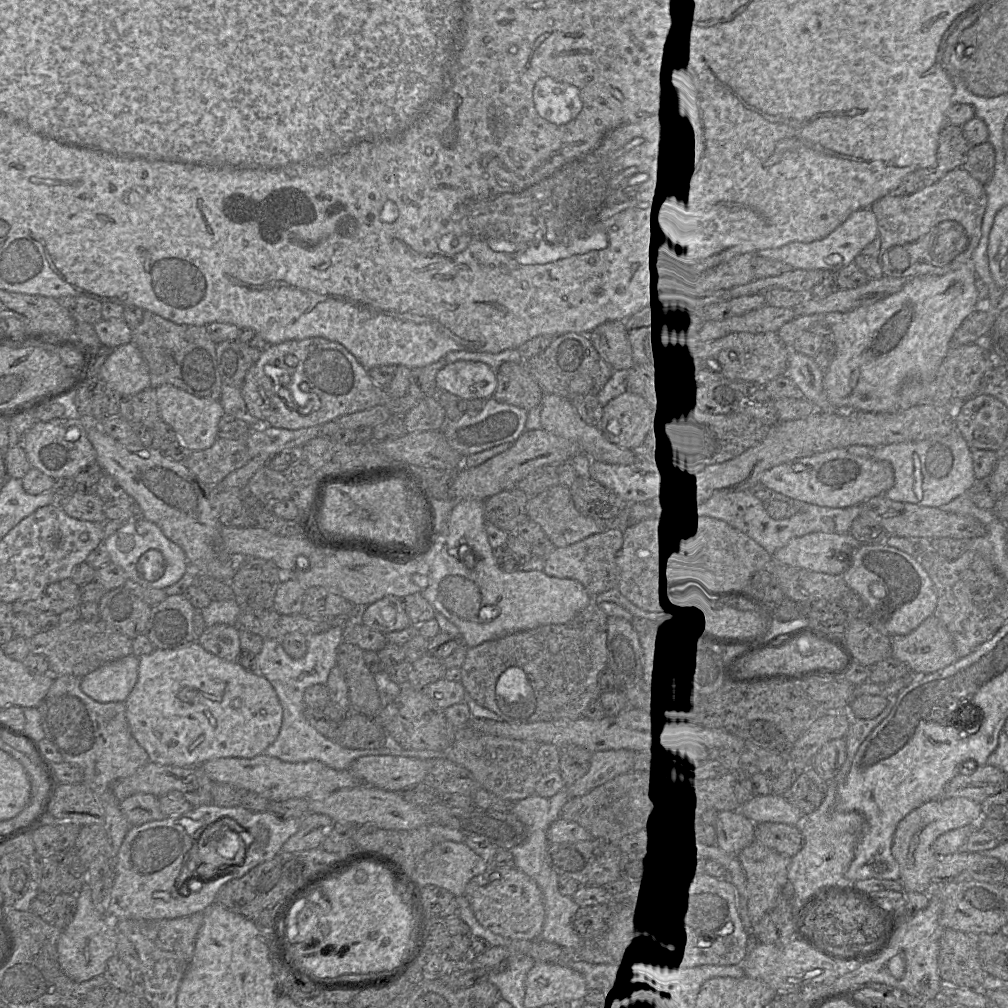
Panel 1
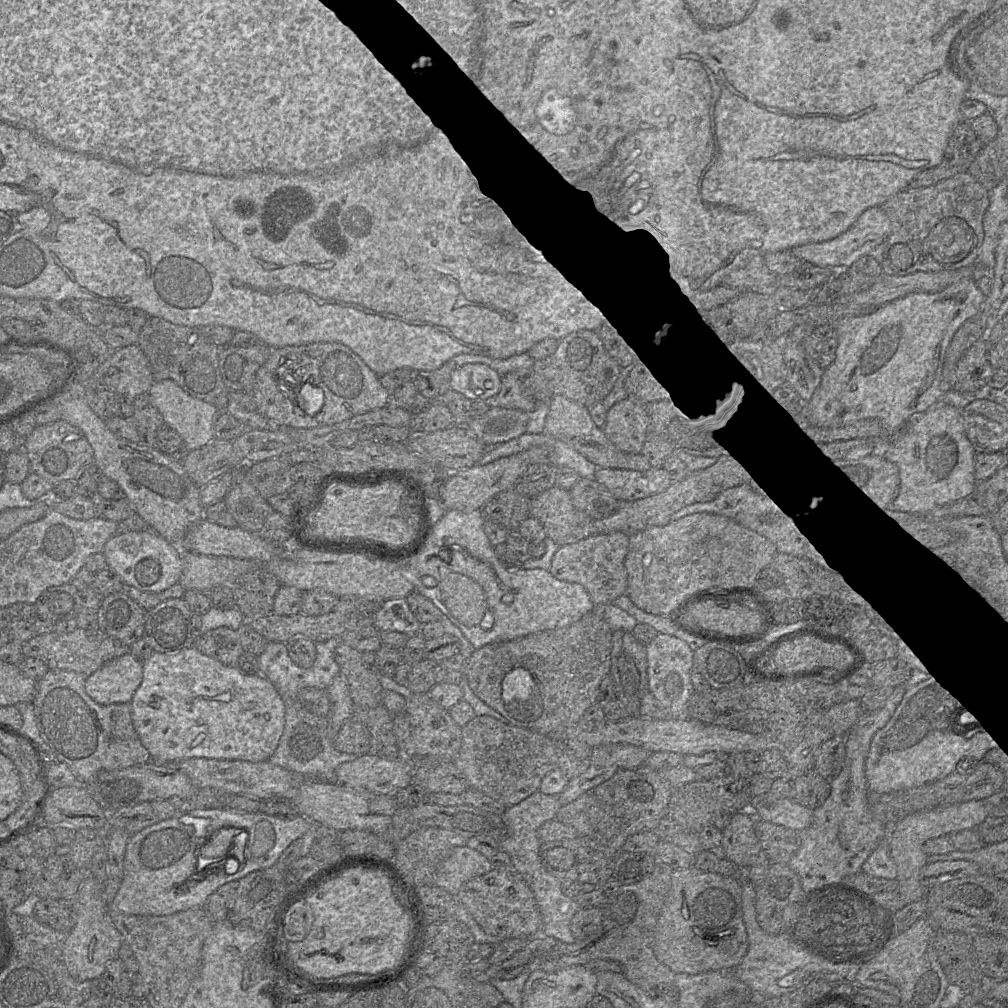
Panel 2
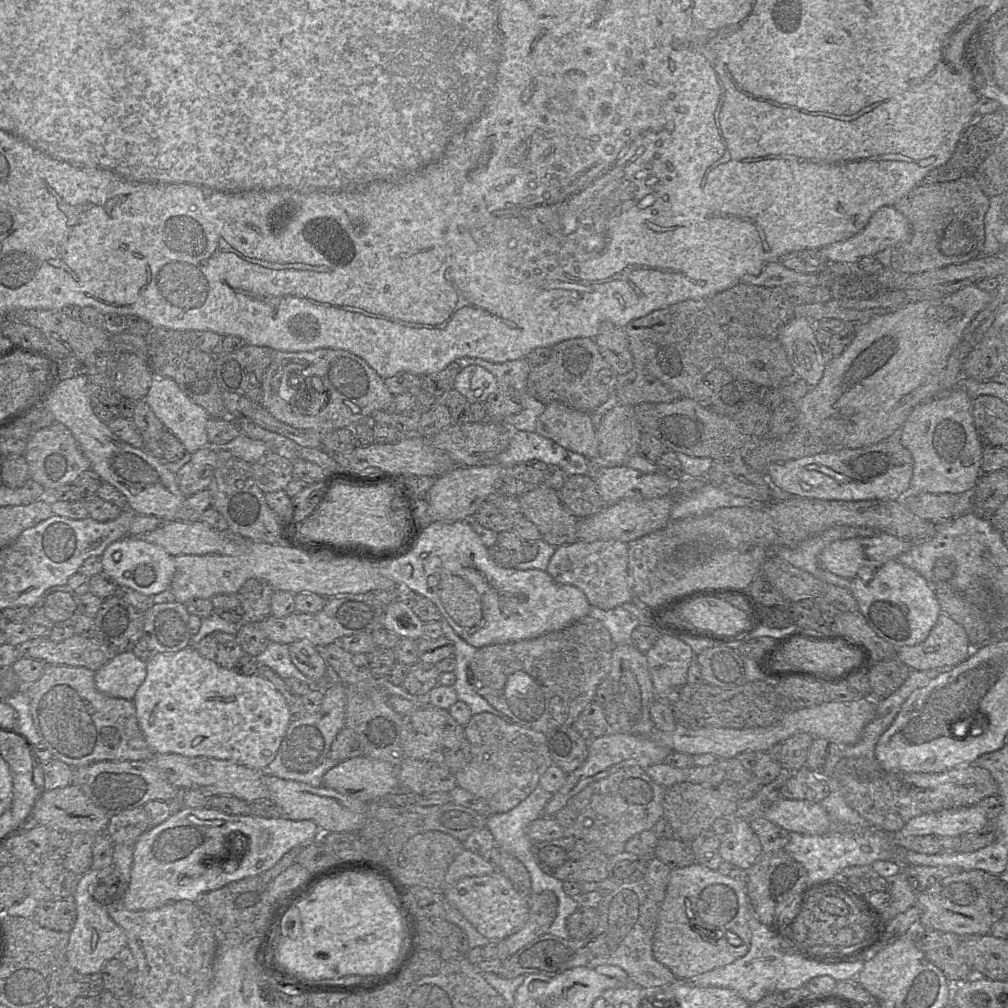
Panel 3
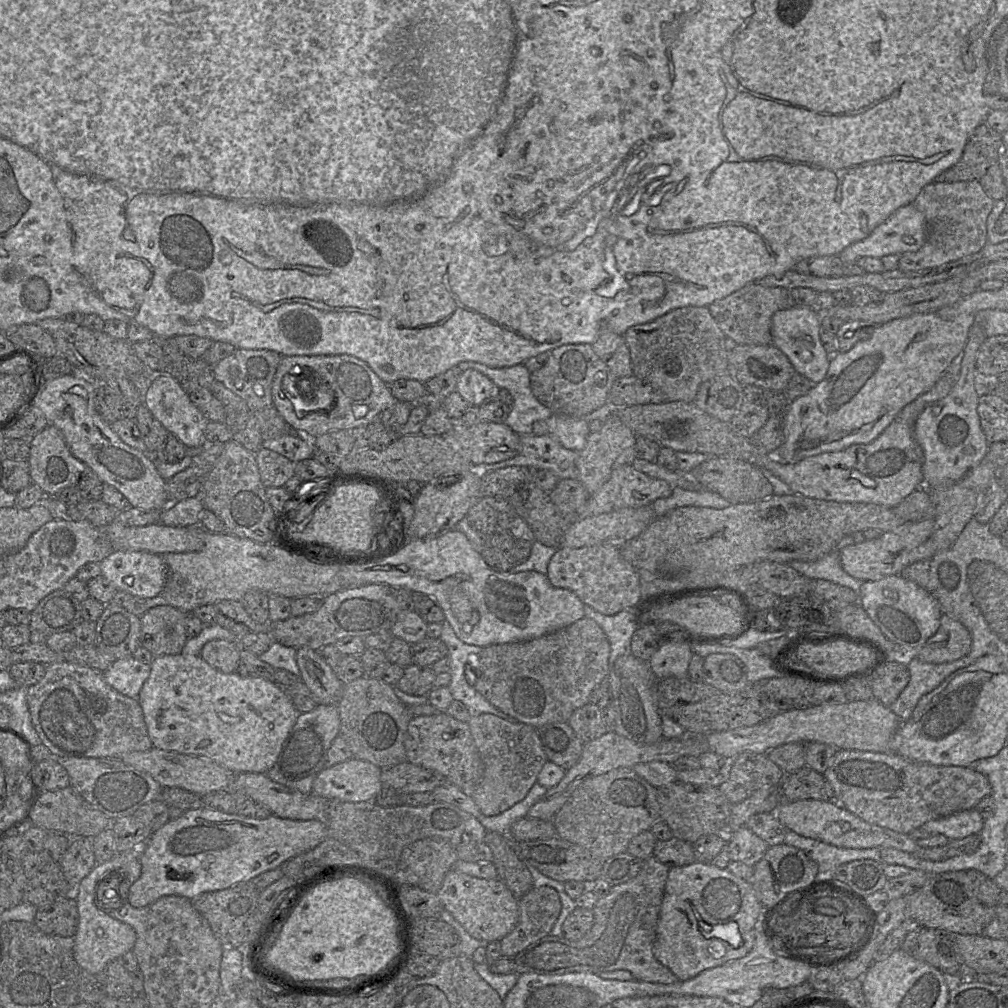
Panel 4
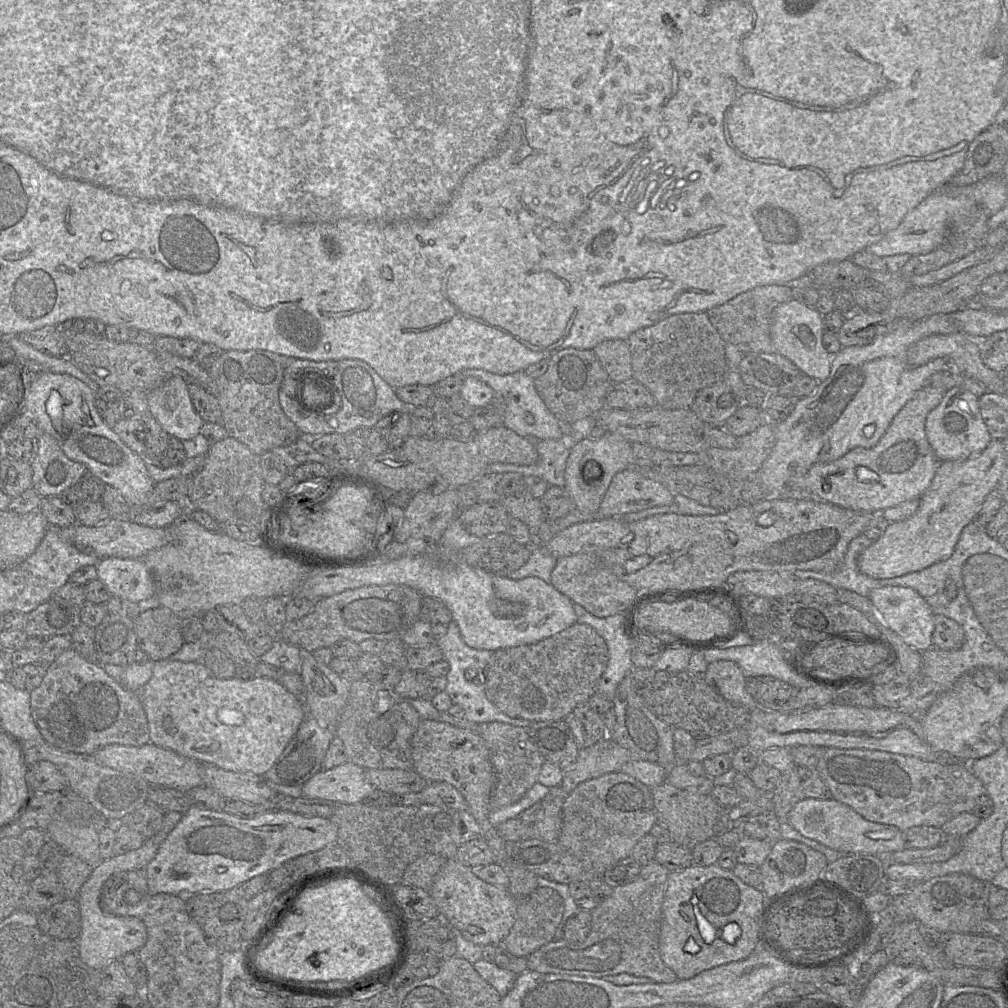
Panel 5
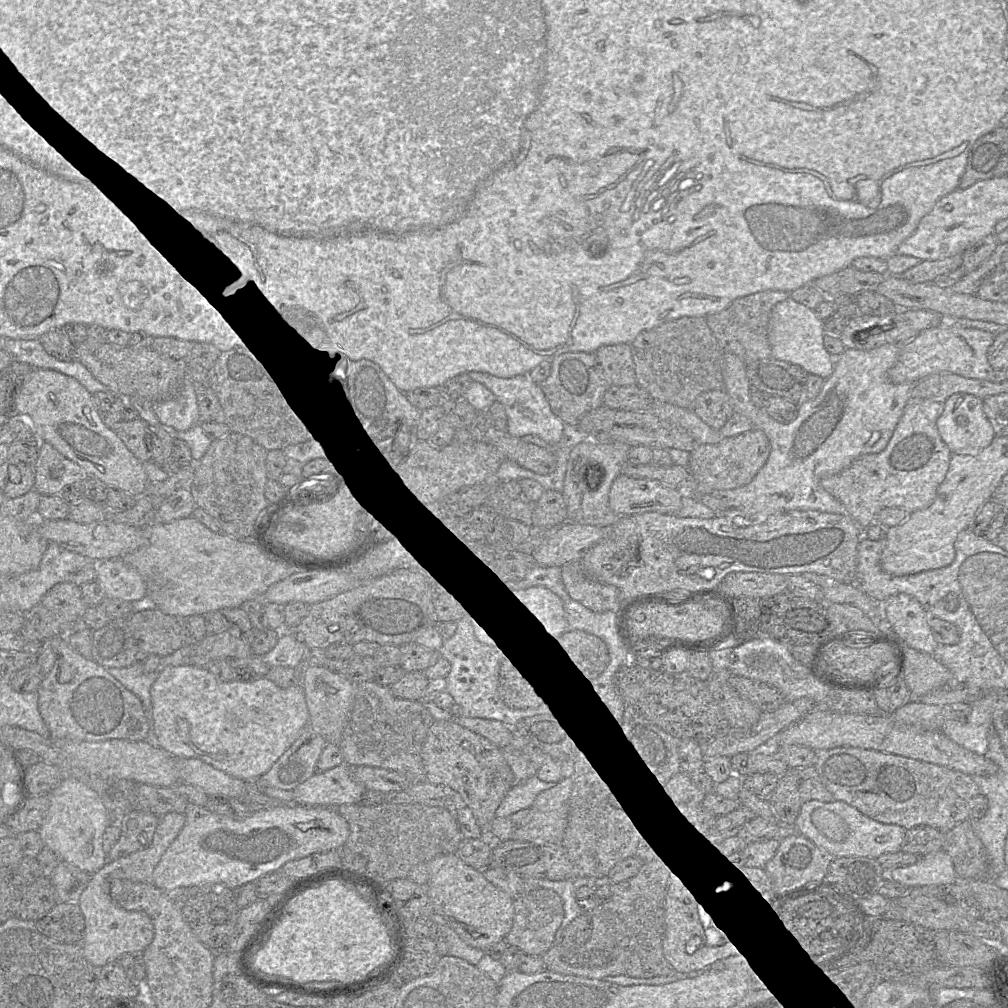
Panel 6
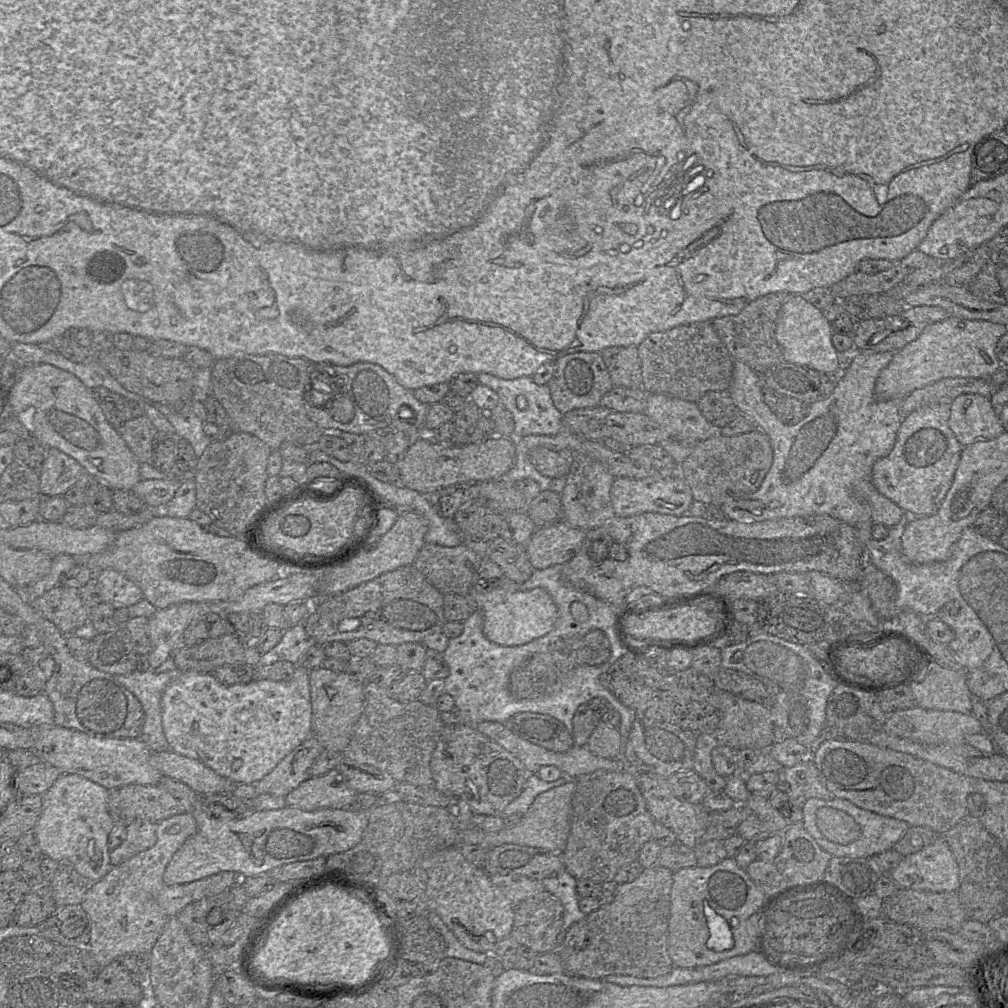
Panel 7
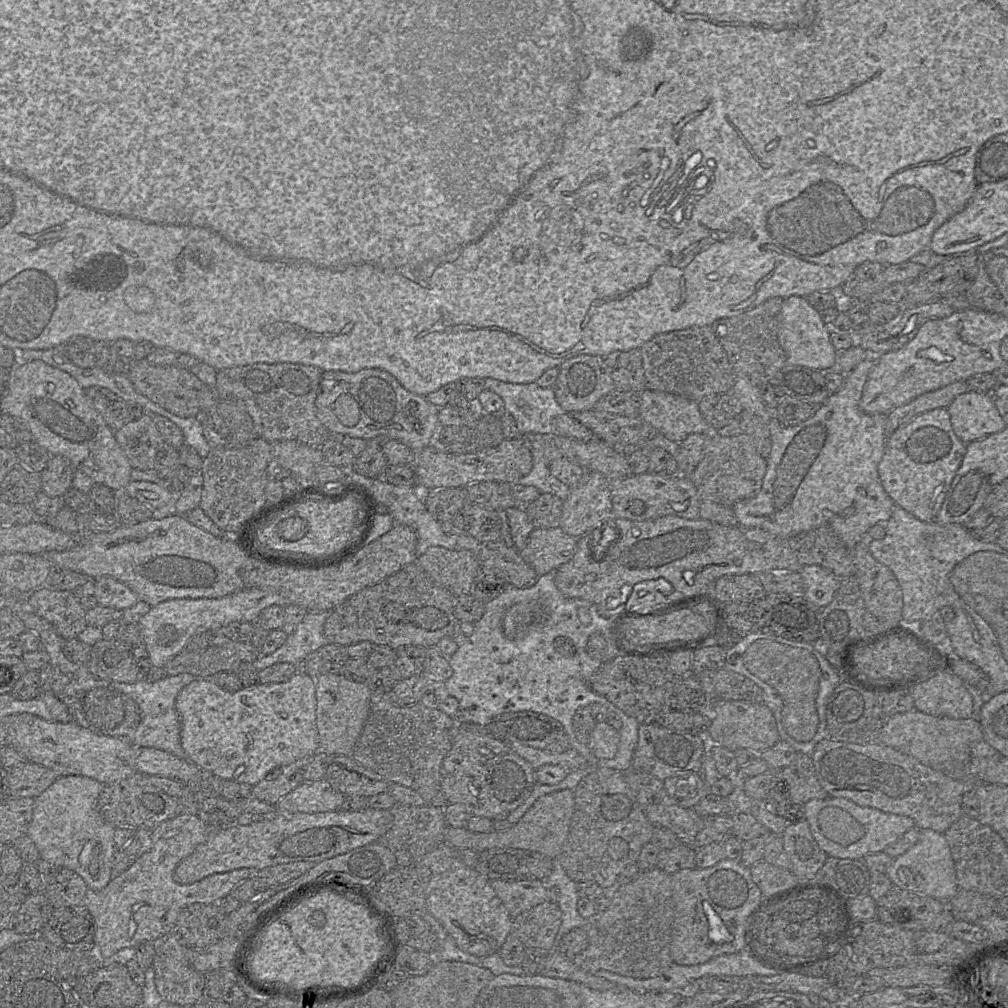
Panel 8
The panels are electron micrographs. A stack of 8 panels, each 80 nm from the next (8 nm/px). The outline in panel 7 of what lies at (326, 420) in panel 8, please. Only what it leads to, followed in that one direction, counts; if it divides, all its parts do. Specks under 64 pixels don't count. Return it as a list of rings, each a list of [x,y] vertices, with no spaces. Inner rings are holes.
[[[357,362],[348,366],[340,366],[335,364],[312,364],[312,383],[323,384],[326,383],[331,386],[338,386],[342,393],[347,393],[351,398],[355,414],[349,422],[338,422],[330,415],[326,403],[323,407],[314,405],[314,395],[311,397],[309,393],[309,385],[306,389],[306,412],[308,417],[314,421],[324,432],[351,432],[355,434],[366,435],[375,430],[382,430],[382,428],[395,428],[404,432],[411,442],[416,437],[424,434],[424,423],[430,404],[419,401],[413,394],[413,391],[406,389],[400,385],[395,377],[388,373],[384,368],[377,364],[369,362]]]

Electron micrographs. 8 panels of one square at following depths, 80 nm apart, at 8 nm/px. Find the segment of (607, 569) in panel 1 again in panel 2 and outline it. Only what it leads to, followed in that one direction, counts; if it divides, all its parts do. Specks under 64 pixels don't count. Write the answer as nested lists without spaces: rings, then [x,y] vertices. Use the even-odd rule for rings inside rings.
[[[620,532],[597,533],[576,543],[560,546],[554,553],[549,573],[558,580],[584,587],[594,605],[611,604],[626,594],[627,573],[624,565],[629,535]]]

